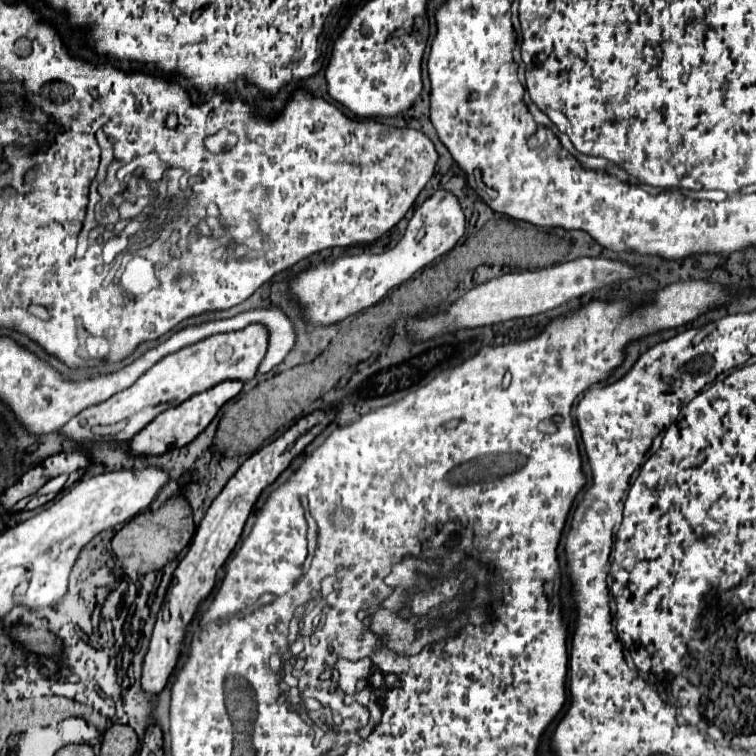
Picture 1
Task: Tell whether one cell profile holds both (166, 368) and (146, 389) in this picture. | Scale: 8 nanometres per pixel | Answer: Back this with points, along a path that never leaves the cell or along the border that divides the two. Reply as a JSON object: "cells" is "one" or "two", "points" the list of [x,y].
{"cells":"one","points":[[153,378]]}

